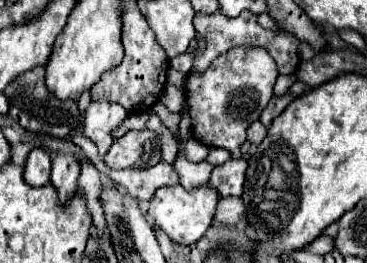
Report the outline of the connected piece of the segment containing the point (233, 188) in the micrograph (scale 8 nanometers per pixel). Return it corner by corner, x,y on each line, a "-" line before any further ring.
244,158
226,160
224,164
212,170
210,184
216,186
220,196
240,196
244,178
246,178
246,168
248,168
248,162

